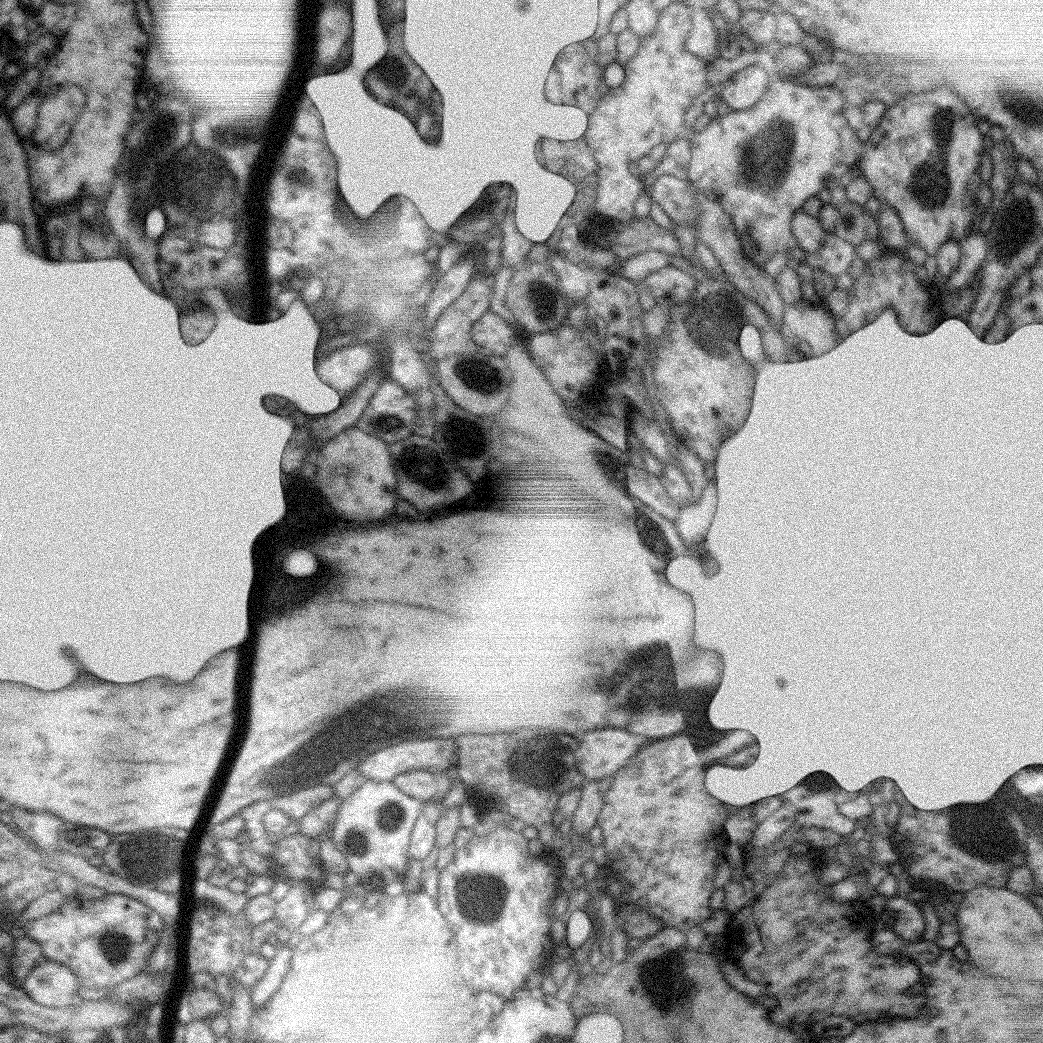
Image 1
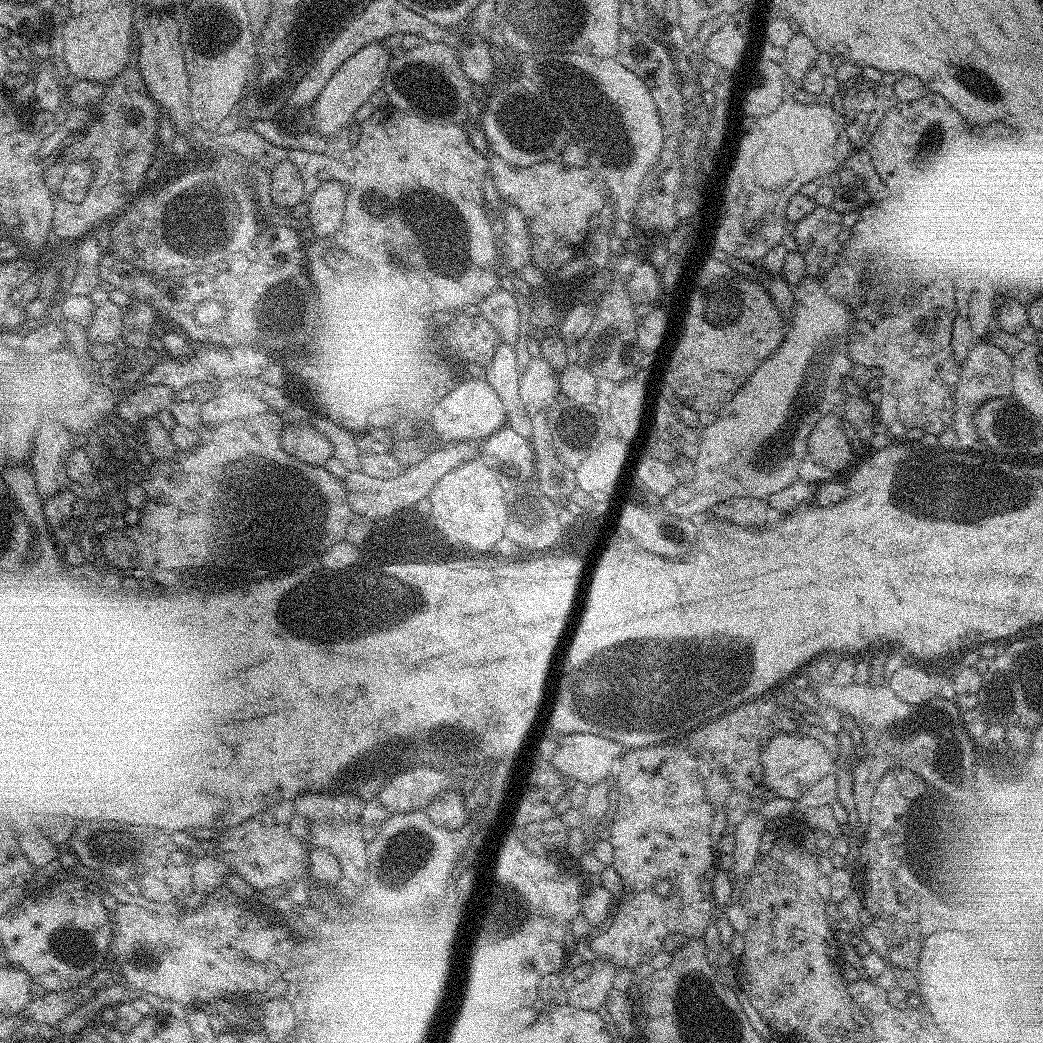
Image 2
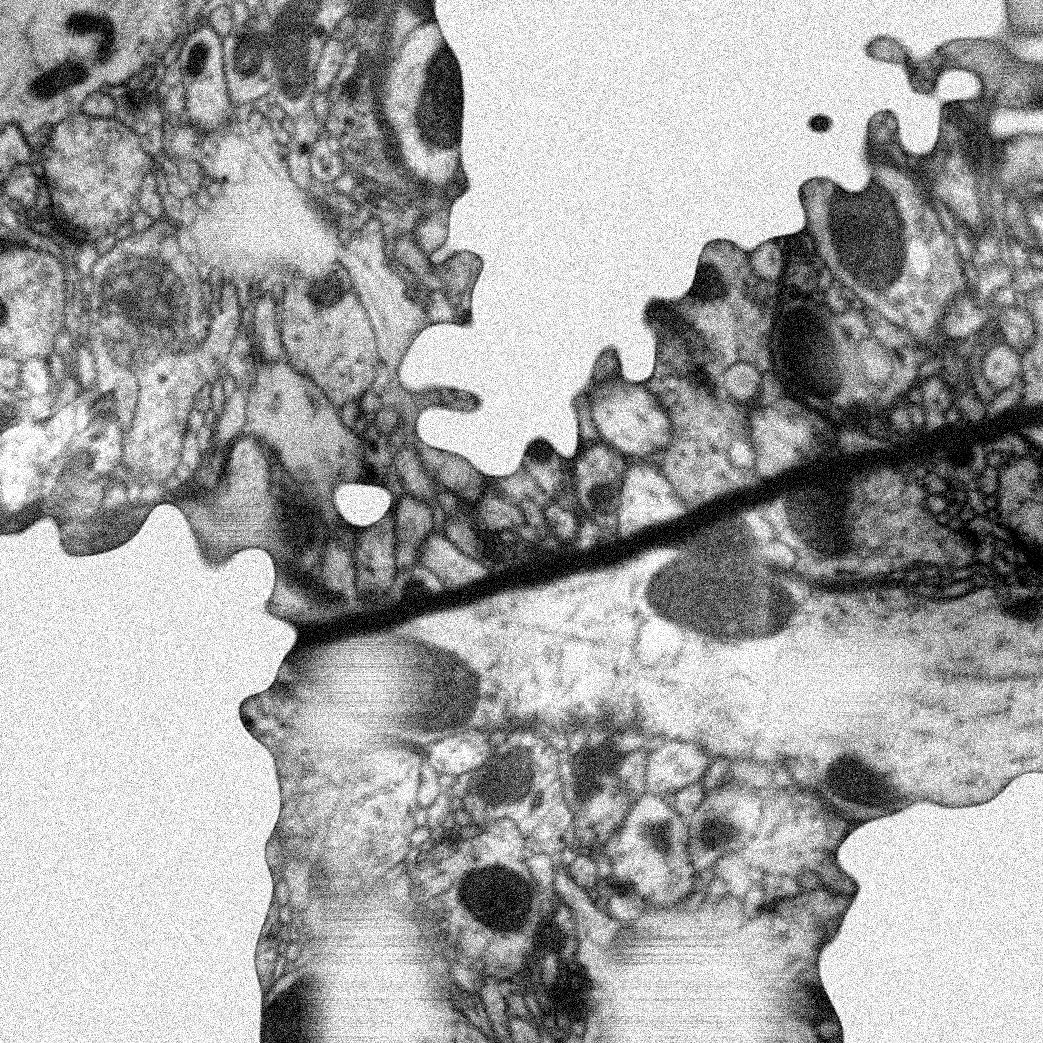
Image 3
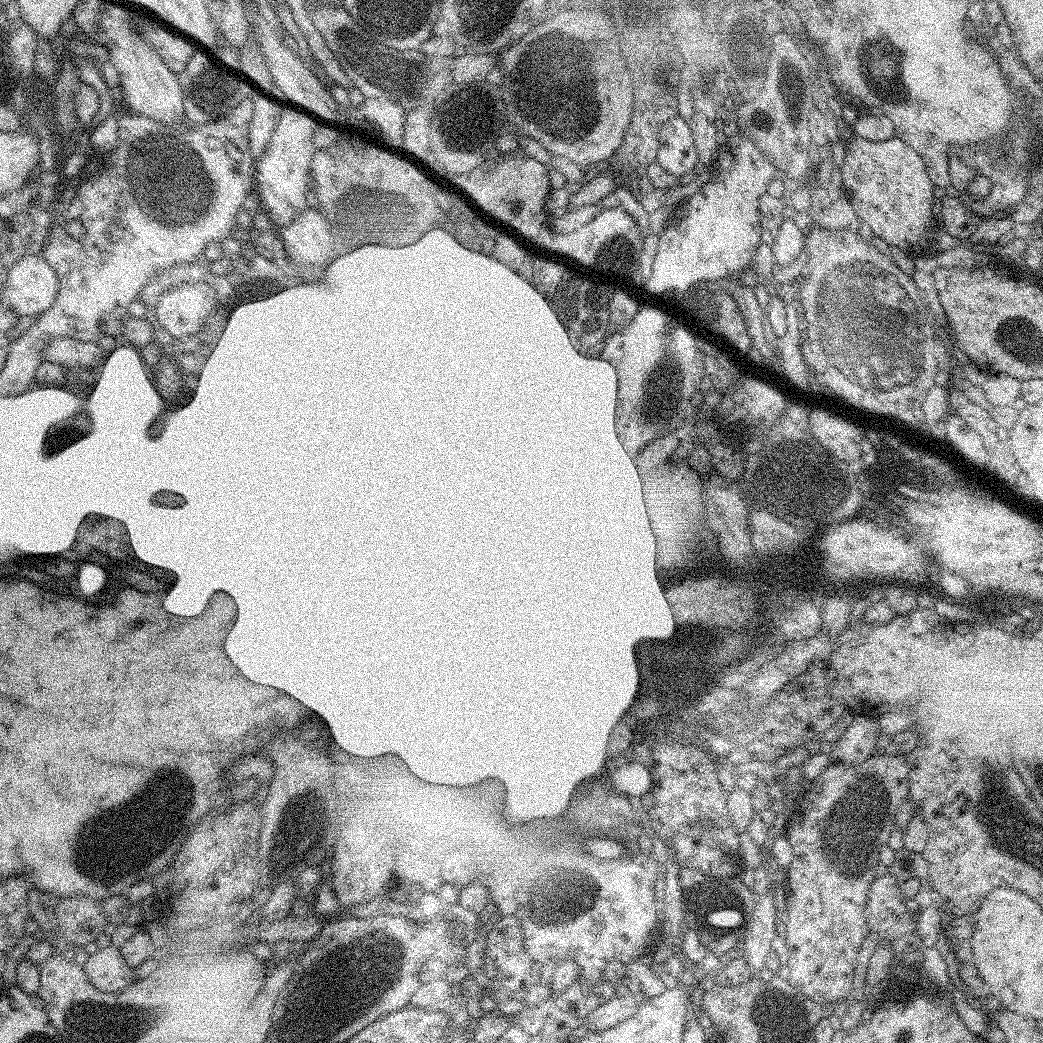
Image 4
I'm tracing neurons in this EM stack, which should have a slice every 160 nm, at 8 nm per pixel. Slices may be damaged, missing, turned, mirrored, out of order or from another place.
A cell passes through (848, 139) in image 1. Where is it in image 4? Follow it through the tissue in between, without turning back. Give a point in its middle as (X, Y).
(643, 383)

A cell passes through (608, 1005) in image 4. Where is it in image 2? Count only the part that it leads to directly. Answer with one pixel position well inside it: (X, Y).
(591, 992)

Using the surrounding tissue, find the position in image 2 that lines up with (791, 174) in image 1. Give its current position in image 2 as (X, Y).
(793, 167)

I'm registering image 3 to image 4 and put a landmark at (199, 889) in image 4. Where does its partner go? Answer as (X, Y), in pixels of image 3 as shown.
(812, 840)

